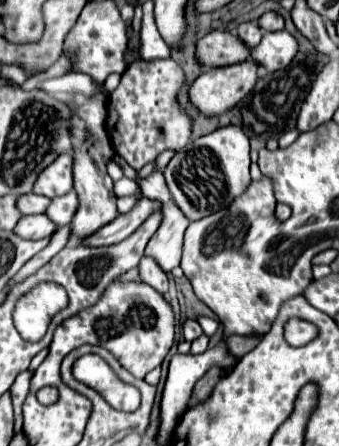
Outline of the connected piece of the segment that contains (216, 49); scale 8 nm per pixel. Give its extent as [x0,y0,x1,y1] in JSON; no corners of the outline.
[196,31,250,67]

